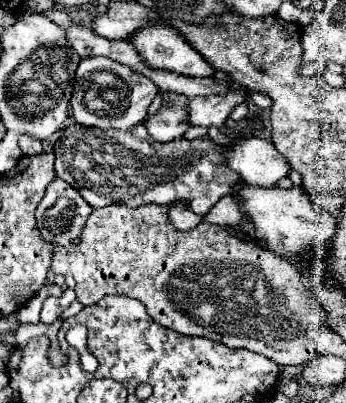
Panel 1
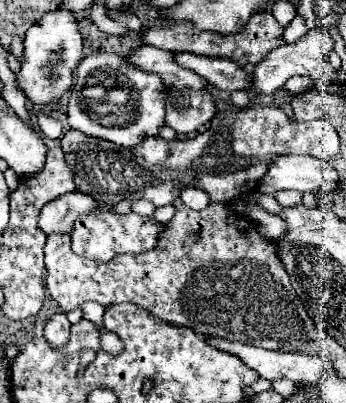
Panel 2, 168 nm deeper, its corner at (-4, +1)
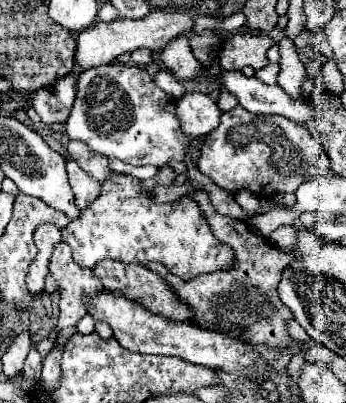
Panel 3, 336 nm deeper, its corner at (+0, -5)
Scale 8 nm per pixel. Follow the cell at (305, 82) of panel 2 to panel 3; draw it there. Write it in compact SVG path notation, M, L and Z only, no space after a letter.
M284 36L280 42L280 74L278 84L290 98L302 98L302 80L306 78L306 68L296 54L294 42Z

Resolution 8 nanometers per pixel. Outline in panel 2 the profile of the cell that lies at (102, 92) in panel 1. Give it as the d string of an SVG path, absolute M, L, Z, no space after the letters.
M92 52L76 68L76 84L68 100L68 126L120 148L136 148L144 138L160 134L166 116L164 106L166 88L160 76L136 68L118 54Z

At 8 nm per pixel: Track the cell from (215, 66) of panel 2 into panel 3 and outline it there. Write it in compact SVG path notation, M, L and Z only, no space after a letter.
M220 70L216 82L222 90L234 94L242 108L252 114L278 114L286 116L296 124L314 118L314 108L302 100L292 100L278 84L268 86L258 78L246 78L238 70Z

